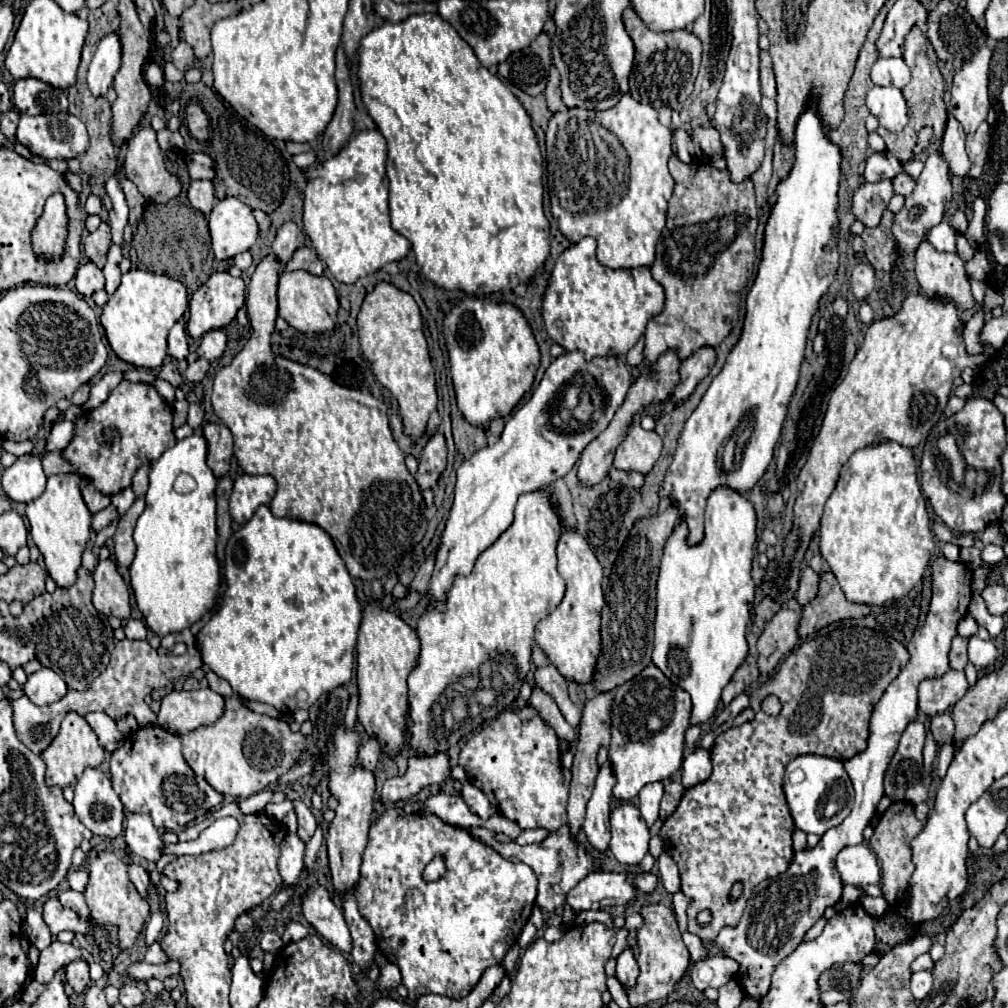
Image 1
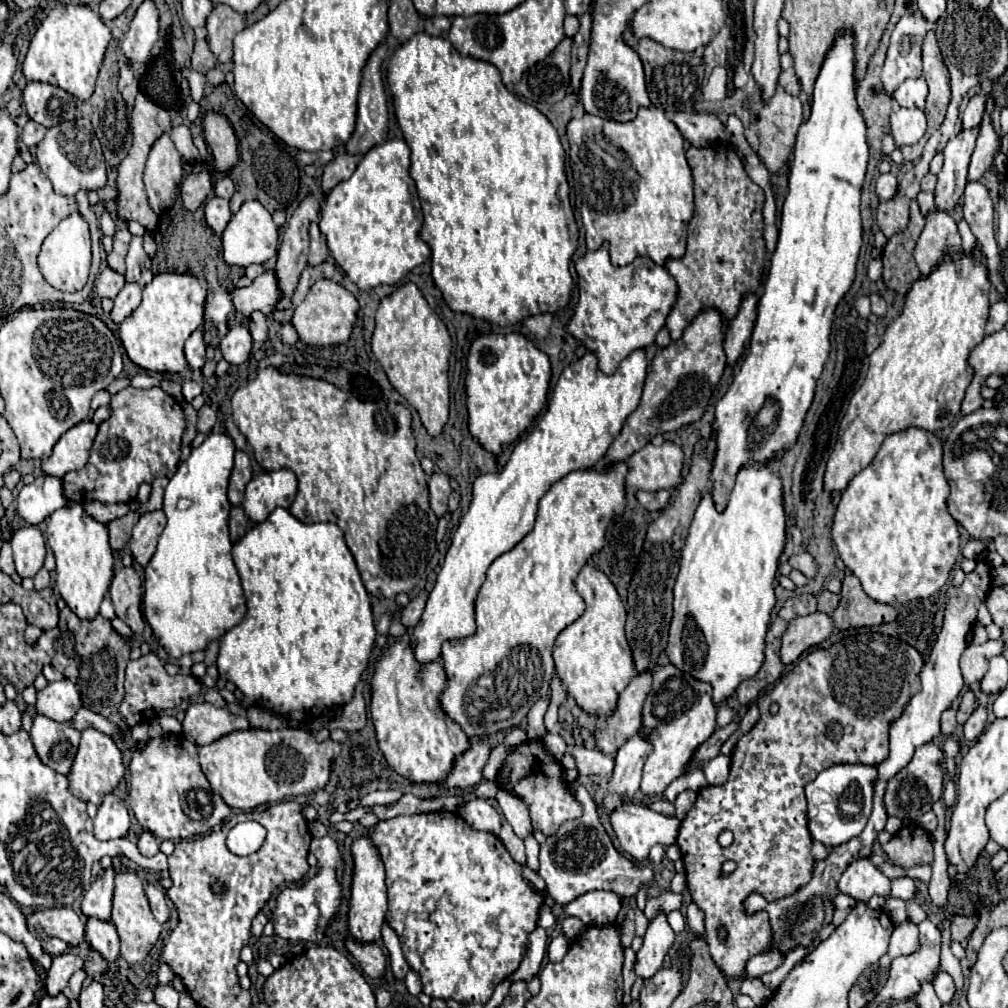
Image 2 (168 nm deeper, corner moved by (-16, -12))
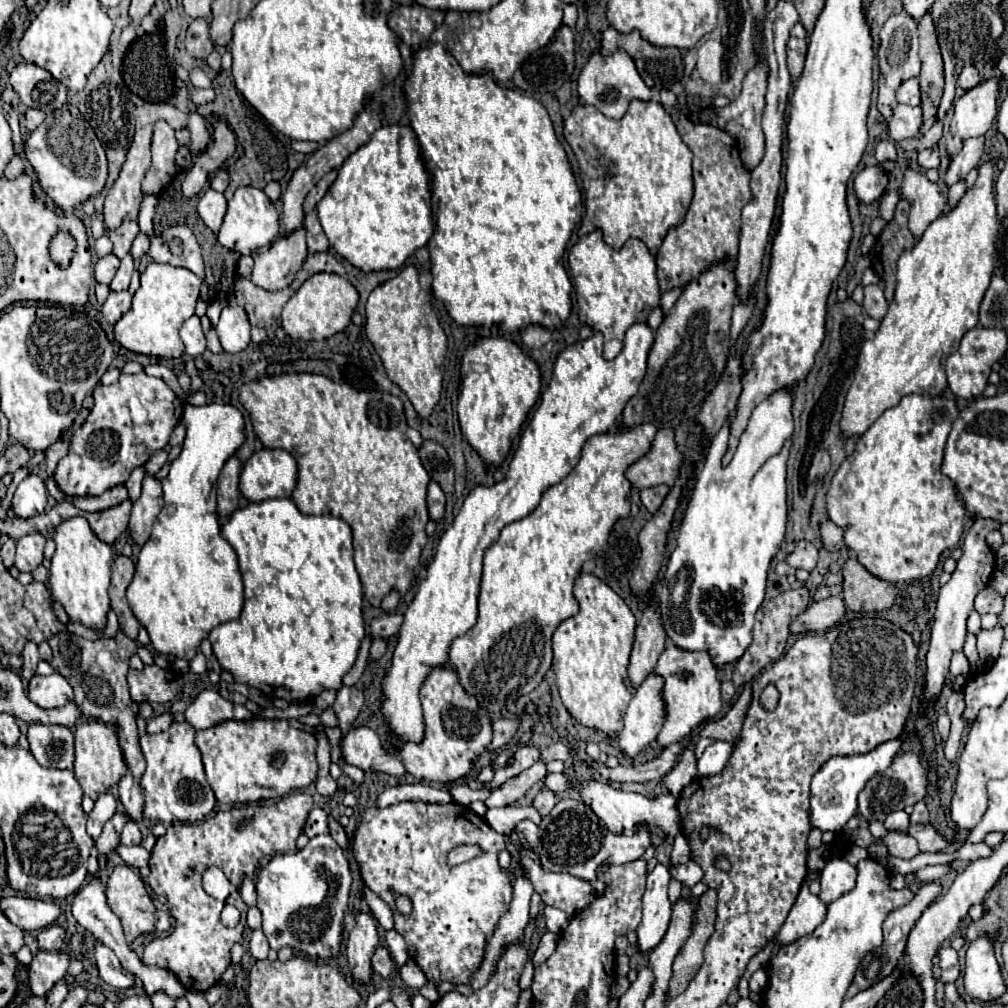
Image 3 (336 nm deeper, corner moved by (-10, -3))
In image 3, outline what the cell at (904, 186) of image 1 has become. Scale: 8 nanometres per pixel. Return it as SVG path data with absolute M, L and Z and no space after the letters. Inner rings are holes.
M934 147L934 149L924 149L918 153L918 165L922 169L938 169L940 165L940 149Z

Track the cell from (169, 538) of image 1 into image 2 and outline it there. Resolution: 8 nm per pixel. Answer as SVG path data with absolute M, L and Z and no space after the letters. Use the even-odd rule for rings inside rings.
M210 432L206 440L192 450L190 458L182 462L176 474L170 478L164 492L164 512L168 524L158 538L158 548L152 560L144 568L144 618L148 620L156 640L162 644L166 654L174 660L196 650L204 650L212 640L218 640L224 632L242 622L246 614L246 598L240 586L240 576L232 560L232 542L228 536L228 514L230 502L226 498L228 478L234 466L234 440L222 432ZM180 498L188 498L190 506L178 510L176 504Z

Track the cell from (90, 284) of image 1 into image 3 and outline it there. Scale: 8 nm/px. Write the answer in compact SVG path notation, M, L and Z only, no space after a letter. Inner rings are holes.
M106 255L106 257L100 257L96 267L94 267L94 273L96 273L96 281L98 283L110 283L118 271L118 265L120 265L120 259L116 255Z

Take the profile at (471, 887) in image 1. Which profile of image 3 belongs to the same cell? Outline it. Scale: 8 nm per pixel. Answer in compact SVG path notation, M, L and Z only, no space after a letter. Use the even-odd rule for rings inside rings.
M396 803L386 809L370 807L364 811L362 821L354 835L354 855L360 867L364 885L380 899L384 899L394 913L394 929L404 937L408 955L426 973L428 981L460 985L482 965L482 949L486 949L486 937L494 933L502 913L506 913L512 901L512 881L498 863L500 851L506 847L504 837L496 833L480 815L470 807L458 803ZM462 843L478 843L482 855L456 867L448 865L448 853ZM406 895L412 901L412 913L402 915L396 909L396 897Z

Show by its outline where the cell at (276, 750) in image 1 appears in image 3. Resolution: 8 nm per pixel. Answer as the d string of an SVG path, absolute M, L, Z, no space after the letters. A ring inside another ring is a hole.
M248 719L248 721L222 721L210 729L196 731L196 747L202 753L208 783L220 803L250 803L260 799L284 797L296 789L306 789L316 781L316 737L308 731L296 729L288 719Z

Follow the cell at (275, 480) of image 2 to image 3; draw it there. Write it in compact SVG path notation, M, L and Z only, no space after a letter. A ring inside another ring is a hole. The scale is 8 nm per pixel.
M260 449L240 473L240 493L248 501L290 497L296 487L296 461L284 449Z

